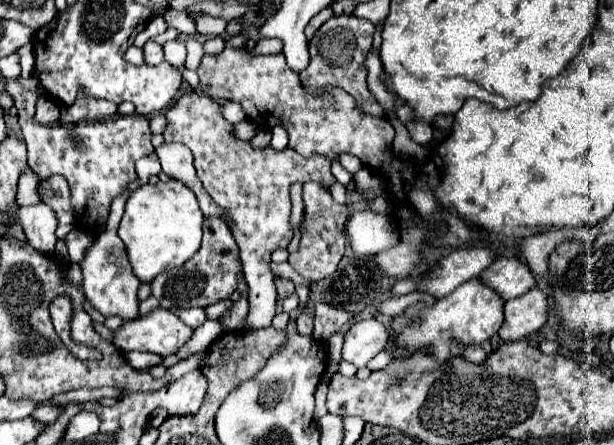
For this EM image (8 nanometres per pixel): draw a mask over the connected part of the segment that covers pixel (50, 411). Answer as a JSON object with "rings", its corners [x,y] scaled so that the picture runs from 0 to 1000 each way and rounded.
{"rings":[[[72,908],[72,912],[59,917],[52,935],[59,935],[65,948],[88,948],[88,944],[94,944],[94,939],[101,935],[101,926],[104,926],[104,921],[101,921],[98,912],[81,912],[81,908]]]}

